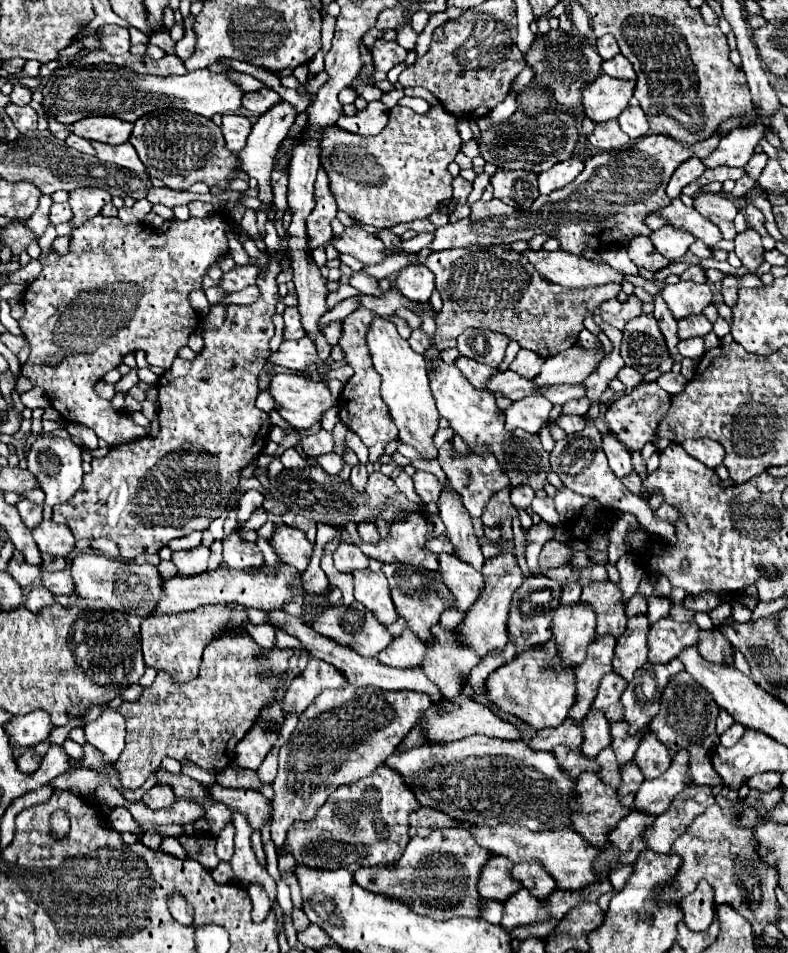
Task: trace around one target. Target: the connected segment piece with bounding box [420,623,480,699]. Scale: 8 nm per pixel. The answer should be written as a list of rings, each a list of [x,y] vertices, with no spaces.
[[[440,623],[430,627],[434,641],[426,643],[426,657],[420,667],[426,677],[440,689],[444,699],[454,699],[460,693],[460,675],[470,673],[480,663],[474,651],[458,643],[456,633],[442,631]]]

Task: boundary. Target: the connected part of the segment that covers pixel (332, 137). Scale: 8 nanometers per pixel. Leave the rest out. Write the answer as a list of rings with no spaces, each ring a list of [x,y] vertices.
[[[440,103],[424,115],[408,107],[390,109],[390,123],[376,137],[354,135],[332,125],[324,131],[320,143],[322,165],[330,177],[338,209],[378,229],[430,217],[440,203],[450,201],[454,177],[446,167],[460,147],[458,119],[444,111]]]

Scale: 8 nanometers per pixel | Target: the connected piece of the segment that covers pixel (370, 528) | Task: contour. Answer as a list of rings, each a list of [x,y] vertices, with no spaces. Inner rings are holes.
[[[360,523],[358,525],[358,533],[368,543],[378,543],[380,541],[380,533],[378,533],[376,523]]]

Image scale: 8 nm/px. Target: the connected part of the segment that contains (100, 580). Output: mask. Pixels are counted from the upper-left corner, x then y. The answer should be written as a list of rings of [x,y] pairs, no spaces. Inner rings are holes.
[[[80,553],[72,561],[72,577],[76,583],[78,597],[102,599],[114,611],[124,611],[140,617],[148,617],[154,613],[156,603],[162,595],[162,577],[156,565],[136,565],[136,563],[120,563],[96,553]]]

